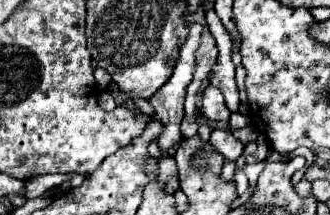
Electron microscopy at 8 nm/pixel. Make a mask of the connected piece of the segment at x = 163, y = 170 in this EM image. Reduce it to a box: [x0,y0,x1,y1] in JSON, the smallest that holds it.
[157,157,178,185]

